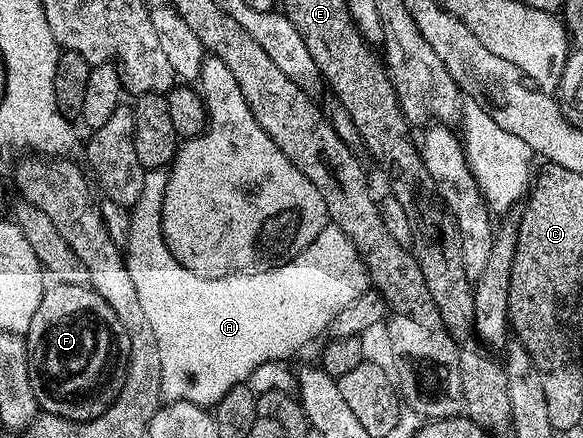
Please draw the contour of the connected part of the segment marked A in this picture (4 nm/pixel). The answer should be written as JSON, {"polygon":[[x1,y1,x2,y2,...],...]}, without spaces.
{"polygon":[[168,167,150,168,146,171,143,178,143,190,139,190,139,198,132,204,131,211,127,216,127,239,124,241,126,244,123,244,123,254,129,267,131,282,135,282,135,294,139,294,139,306,143,306,143,314,147,314,147,322,151,322,151,330,155,330,155,342,159,342,162,397,169,402,182,400,183,402,191,402,192,404,200,404,202,406,216,406,223,398,223,394,230,392,237,384,245,384,249,379,249,375,256,368,264,364,288,361,290,359,288,356,295,355,304,344,311,343,320,332,324,333,332,319,341,310,346,309,347,306,350,306,351,302,371,288,369,271,366,270,365,261,362,260,357,247,353,245,352,238,347,234,343,234,343,230,339,230,339,226,329,222,326,223,323,230,319,230,315,242,311,242,307,246,307,250,295,254,295,258,291,258,287,263,275,266,271,270,263,270,262,272,232,272,229,276,220,276,219,278,203,278,199,274,191,274,191,270,187,270,187,266,179,263,171,254,171,250,167,250,167,242,163,238,163,194,167,190,168,181]]}

